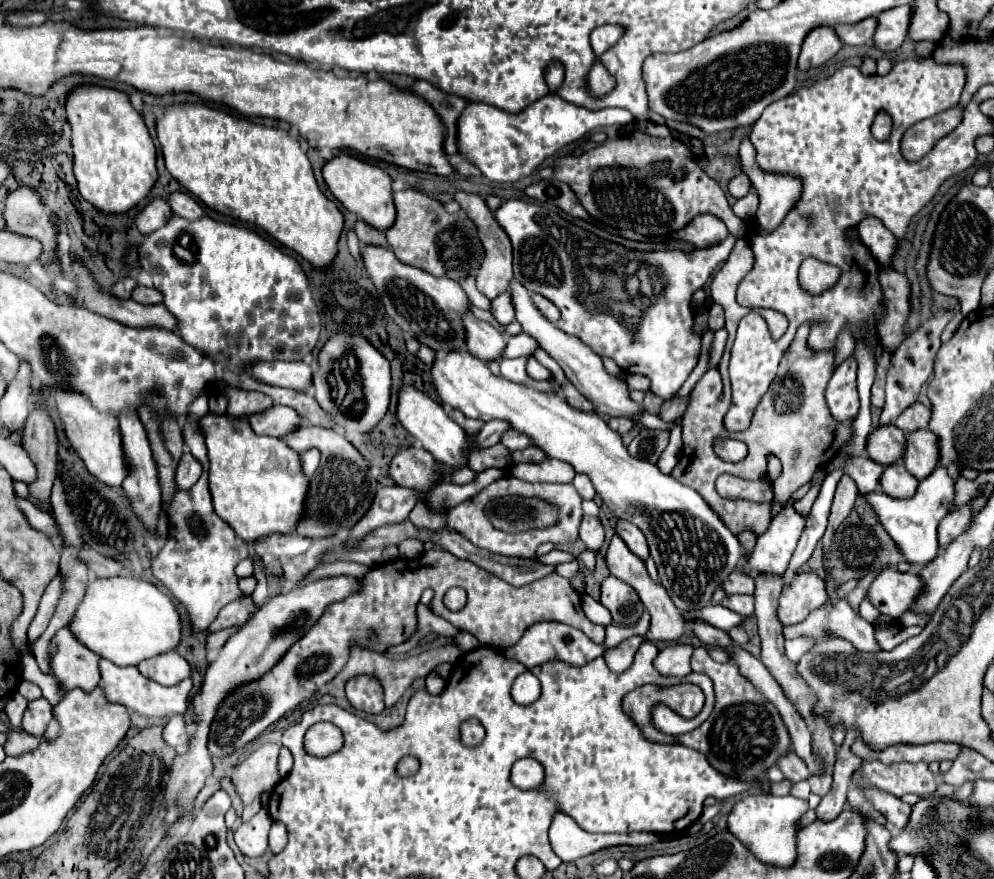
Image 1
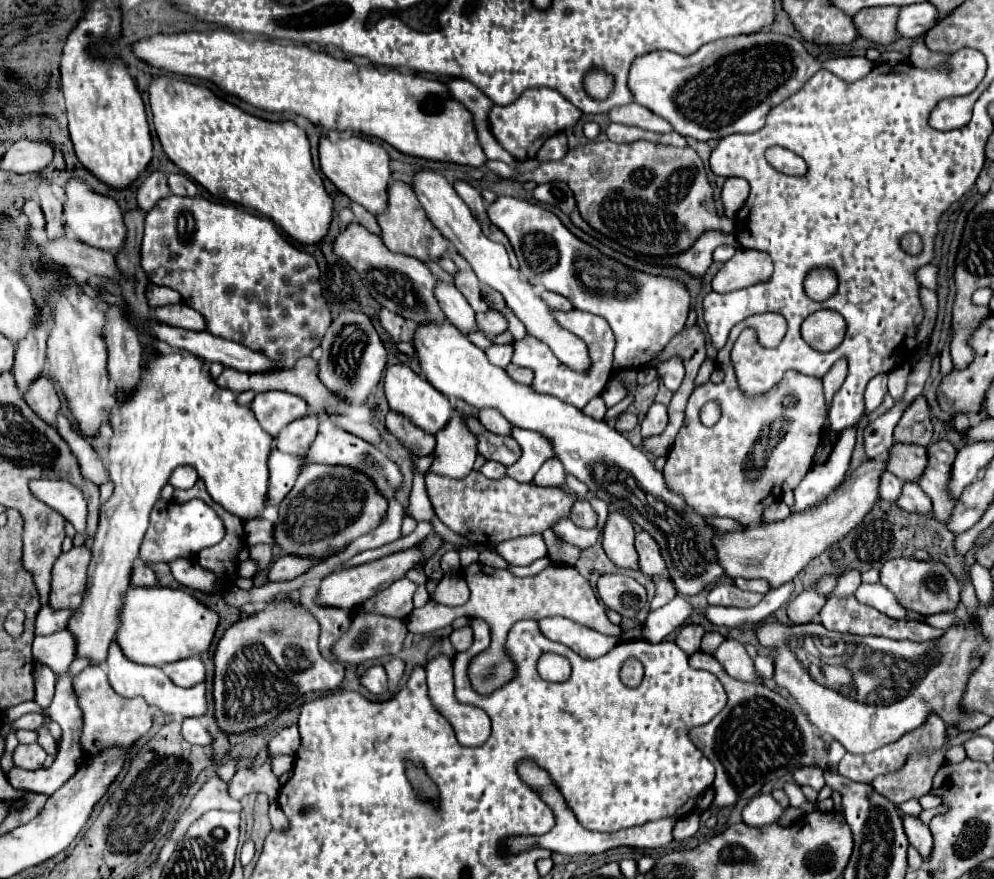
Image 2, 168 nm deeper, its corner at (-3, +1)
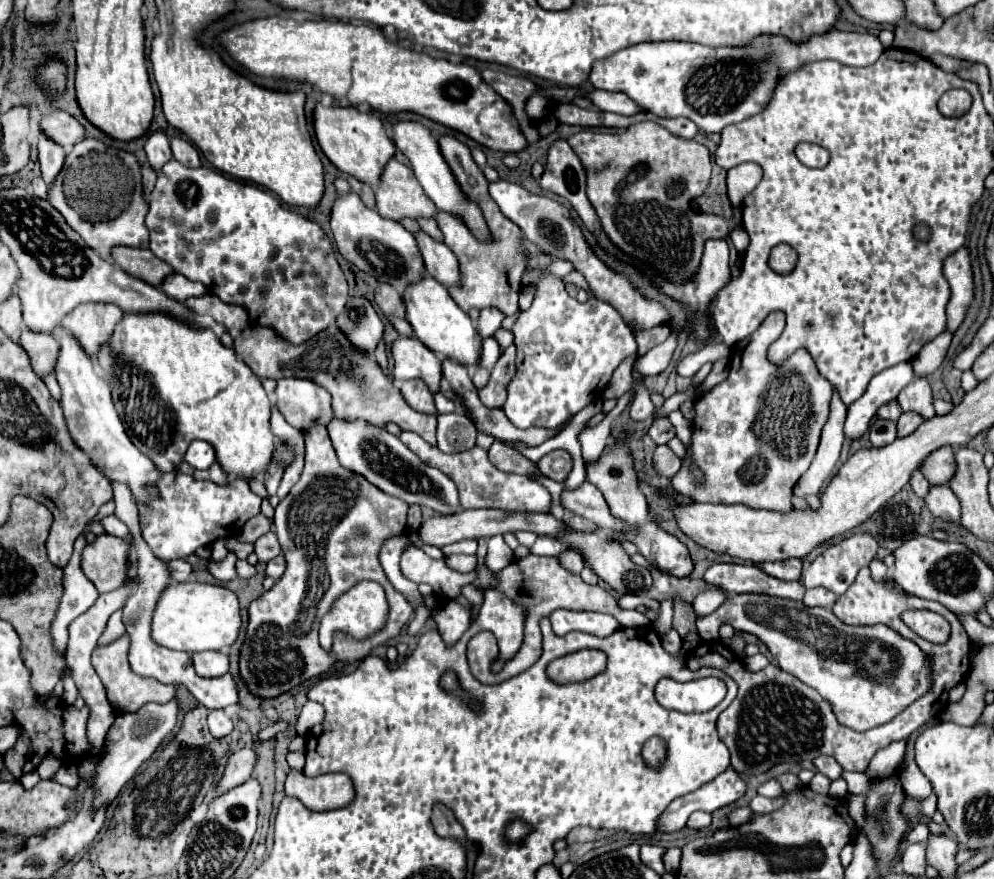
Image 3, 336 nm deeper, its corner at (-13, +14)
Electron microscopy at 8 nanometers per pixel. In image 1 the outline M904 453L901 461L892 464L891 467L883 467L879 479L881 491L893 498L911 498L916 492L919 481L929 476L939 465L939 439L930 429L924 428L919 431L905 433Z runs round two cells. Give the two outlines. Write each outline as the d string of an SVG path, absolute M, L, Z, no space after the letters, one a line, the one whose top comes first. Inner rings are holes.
M930 429L905 433L904 453L901 457L906 470L922 481L939 465L939 439Z
M903 461L892 464L891 467L883 467L879 479L881 491L893 498L911 498L916 492L919 480L910 474Z

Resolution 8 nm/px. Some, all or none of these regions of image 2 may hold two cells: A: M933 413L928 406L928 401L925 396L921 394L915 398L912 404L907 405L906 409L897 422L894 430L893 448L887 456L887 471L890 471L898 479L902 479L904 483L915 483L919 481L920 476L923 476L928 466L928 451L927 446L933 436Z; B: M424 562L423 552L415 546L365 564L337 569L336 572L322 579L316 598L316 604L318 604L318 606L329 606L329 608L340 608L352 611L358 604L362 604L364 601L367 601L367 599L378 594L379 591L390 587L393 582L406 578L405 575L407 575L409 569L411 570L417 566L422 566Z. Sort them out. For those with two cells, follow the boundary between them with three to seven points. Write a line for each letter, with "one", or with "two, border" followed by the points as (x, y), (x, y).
A: two, border (895, 443), (919, 444), (926, 447)
B: one

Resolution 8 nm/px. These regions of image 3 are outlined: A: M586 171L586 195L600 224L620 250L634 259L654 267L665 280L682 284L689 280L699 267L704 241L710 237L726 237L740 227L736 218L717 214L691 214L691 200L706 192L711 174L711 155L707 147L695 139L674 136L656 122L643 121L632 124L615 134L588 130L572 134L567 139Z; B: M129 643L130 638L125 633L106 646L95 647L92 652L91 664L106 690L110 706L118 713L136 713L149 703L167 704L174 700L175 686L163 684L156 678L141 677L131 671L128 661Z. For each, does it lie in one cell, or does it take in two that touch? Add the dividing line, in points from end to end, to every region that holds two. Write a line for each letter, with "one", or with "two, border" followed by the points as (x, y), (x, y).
A: one
B: one

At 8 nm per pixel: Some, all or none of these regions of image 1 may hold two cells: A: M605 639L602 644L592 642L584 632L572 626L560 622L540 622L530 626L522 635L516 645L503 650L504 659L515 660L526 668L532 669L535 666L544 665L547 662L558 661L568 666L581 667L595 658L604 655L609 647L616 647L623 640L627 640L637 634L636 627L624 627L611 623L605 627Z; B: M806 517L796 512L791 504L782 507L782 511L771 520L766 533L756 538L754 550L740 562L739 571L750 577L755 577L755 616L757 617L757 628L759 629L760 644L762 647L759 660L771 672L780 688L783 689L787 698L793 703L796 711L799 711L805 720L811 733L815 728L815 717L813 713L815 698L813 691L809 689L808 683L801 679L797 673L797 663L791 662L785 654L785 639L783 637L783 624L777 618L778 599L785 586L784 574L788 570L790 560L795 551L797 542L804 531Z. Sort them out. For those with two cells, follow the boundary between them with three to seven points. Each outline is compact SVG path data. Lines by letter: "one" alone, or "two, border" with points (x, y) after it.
A: one
B: two, border (755, 577), (760, 573), (766, 573), (779, 576), (782, 579)

